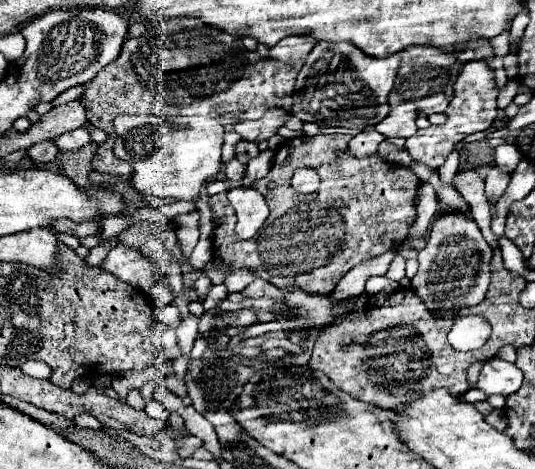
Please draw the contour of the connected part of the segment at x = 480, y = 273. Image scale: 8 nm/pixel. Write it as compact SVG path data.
M443 208L439 218L433 222L427 246L419 252L419 270L411 280L413 290L423 298L423 302L439 316L455 318L457 312L465 306L479 304L489 288L489 262L493 256L493 250L487 246L487 242L481 236L479 226L467 218L457 216L459 212L451 208Z

